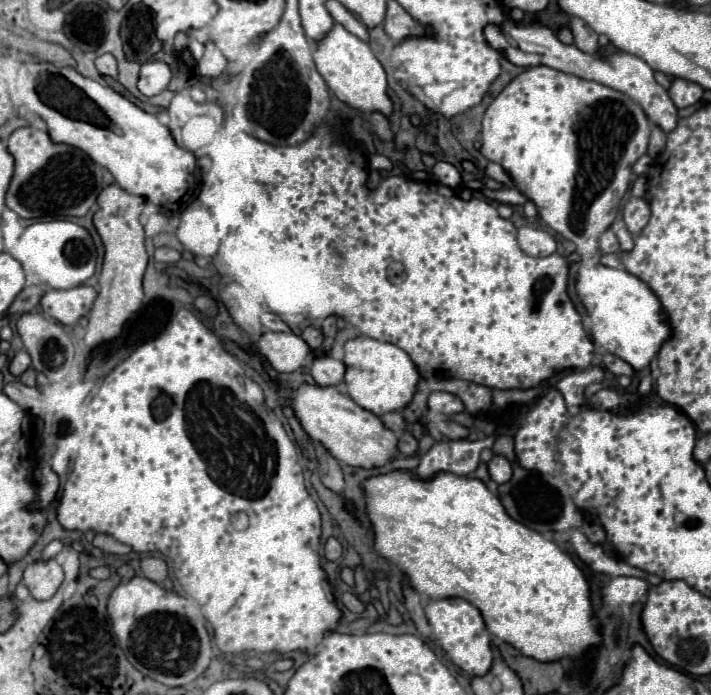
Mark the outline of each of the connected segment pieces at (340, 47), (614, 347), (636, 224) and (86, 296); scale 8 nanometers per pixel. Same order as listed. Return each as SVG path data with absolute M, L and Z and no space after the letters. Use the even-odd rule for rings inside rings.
M334 25L332 31L320 43L312 45L312 49L314 49L316 69L320 71L322 79L330 87L330 91L334 91L334 95L342 103L346 103L352 109L364 111L364 113L378 111L386 117L392 115L394 103L388 95L386 73L384 73L380 61L374 57L368 43L364 43L358 37L354 37L352 33L348 33L342 25Z
M604 265L582 269L576 279L576 293L592 321L592 341L630 363L634 371L646 369L660 347L672 337L668 315L660 307L656 295L652 295L652 289L624 269L610 269Z
M634 197L624 207L624 223L630 233L640 233L650 219L650 205L642 197Z
M78 285L72 289L46 289L40 299L40 311L54 317L62 325L72 325L80 317L88 315L96 297L96 289L88 285Z

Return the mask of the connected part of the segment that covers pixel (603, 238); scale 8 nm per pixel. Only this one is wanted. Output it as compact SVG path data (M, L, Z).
M604 231L604 235L600 235L600 251L602 253L618 253L620 251L620 245L618 245L618 239L614 235L614 231Z

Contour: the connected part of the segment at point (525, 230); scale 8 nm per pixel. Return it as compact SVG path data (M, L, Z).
M520 227L518 229L518 245L524 253L532 257L548 257L556 253L556 241L550 233L544 229L532 229L532 227Z

